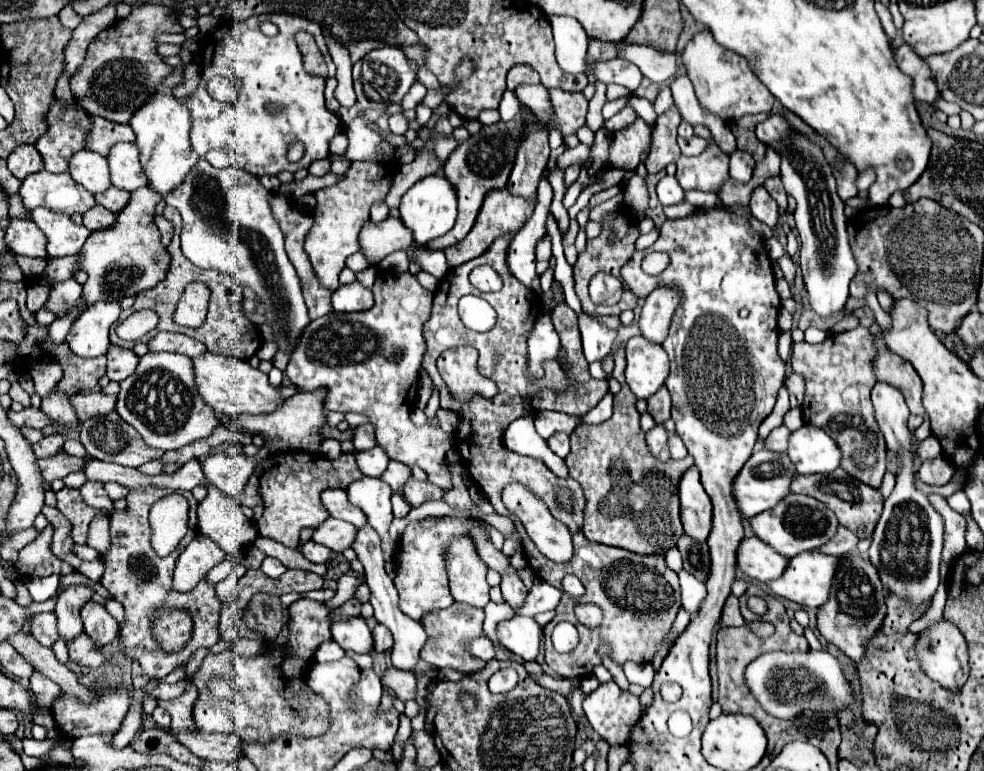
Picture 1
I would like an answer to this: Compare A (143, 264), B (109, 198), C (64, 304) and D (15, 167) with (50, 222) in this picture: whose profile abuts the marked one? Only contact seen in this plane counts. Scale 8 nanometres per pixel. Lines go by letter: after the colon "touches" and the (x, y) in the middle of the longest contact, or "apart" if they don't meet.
A: touches (75, 254)
B: apart
C: apart
D: apart

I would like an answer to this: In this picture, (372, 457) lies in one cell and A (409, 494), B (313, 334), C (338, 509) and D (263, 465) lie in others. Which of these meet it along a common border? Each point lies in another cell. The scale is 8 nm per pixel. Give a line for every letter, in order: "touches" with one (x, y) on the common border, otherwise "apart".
A: apart
B: touches (384, 450)
C: apart
D: touches (357, 465)

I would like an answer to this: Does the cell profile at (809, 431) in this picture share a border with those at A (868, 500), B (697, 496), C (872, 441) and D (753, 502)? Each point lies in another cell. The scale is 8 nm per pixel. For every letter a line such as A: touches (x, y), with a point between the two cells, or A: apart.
A: touches (817, 472)
B: apart
C: touches (829, 437)
D: touches (791, 462)

